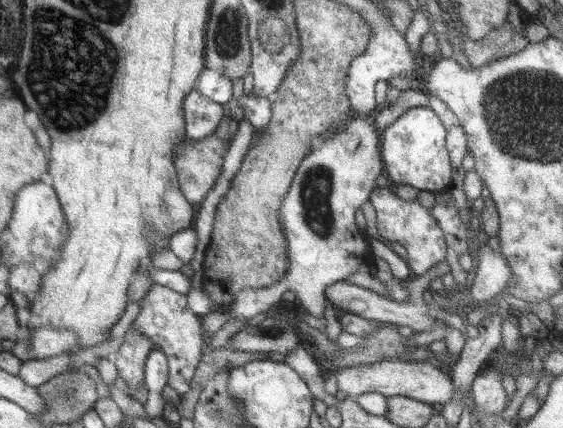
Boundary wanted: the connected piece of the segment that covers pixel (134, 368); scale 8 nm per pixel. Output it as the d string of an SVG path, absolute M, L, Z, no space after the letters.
M134 327L125 334L123 341L113 362L119 371L118 377L125 380L127 385L124 392L131 396L144 384L144 370L149 352L157 346L153 340Z

